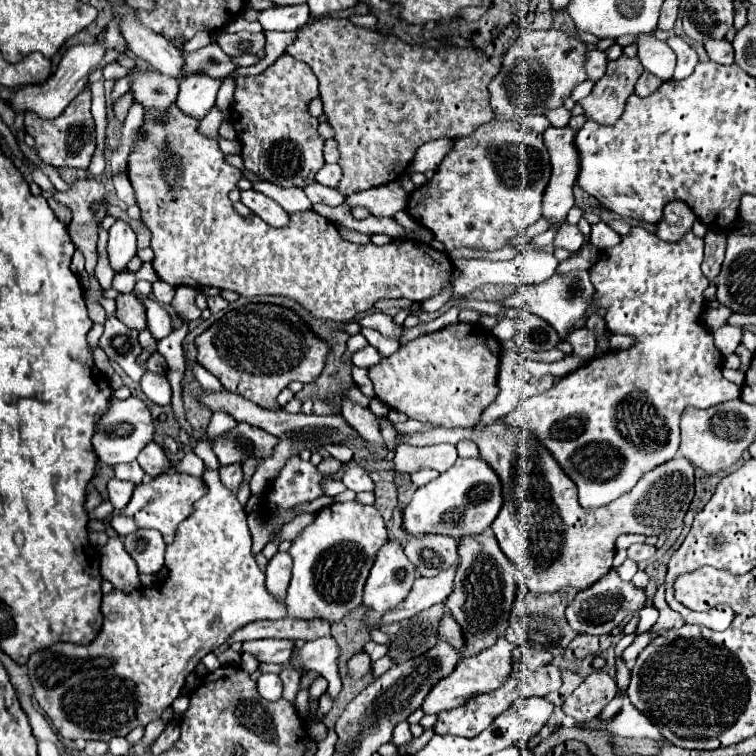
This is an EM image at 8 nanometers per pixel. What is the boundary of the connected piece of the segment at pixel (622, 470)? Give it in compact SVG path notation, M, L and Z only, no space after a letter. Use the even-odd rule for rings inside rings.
M632 228L632 232L628 236L622 236L622 242L618 246L604 250L598 259L598 264L592 266L589 271L590 282L594 284L594 294L596 294L594 308L602 308L602 306L608 308L606 326L610 328L612 334L628 334L628 336L634 336L638 342L632 348L624 350L624 352L608 352L608 356L604 356L604 358L594 358L592 362L588 362L582 368L574 370L572 374L564 376L550 390L524 400L520 406L516 406L512 412L508 412L504 416L504 424L506 426L512 426L512 428L518 428L518 430L524 430L524 432L534 432L534 436L538 436L542 446L554 456L554 460L558 460L558 466L562 470L566 470L566 476L570 476L570 480L574 480L574 484L578 486L578 502L582 504L582 508L596 508L596 506L612 502L614 498L618 498L624 492L628 492L648 470L652 470L652 468L660 466L662 462L668 462L670 458L674 458L676 452L678 452L678 444L680 444L680 440L678 440L678 422L680 422L680 416L682 416L686 406L710 408L710 406L716 406L720 402L740 398L740 386L728 382L722 376L722 372L720 372L722 354L714 346L712 334L700 322L700 316L704 312L704 296L702 296L702 292L710 284L706 280L706 276L702 274L702 270L700 270L702 256L704 256L704 240L694 236L692 232L688 232L684 236L684 240L680 240L676 244L670 244L670 242L660 240L656 234L652 234L652 232L644 230L644 228Z

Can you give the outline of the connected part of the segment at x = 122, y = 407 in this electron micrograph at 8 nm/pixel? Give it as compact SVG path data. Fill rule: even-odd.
M130 396L128 400L112 398L108 412L102 416L102 420L98 424L98 432L92 436L92 446L104 464L114 466L114 464L136 460L140 450L146 444L150 444L154 440L154 436L156 436L154 422L152 422L148 406L142 400L138 400L134 396Z

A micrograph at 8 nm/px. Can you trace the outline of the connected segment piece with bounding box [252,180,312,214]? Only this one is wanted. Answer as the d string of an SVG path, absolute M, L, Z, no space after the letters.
M252 180L252 188L274 198L288 214L294 214L294 212L302 212L302 210L312 210L312 204L310 200L306 198L304 190L298 190L298 188L278 188L274 184L268 184L268 182L262 182L262 180Z

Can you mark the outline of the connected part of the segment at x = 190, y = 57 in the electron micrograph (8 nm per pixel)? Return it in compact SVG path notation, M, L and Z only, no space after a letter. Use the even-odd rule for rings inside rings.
M216 42L194 50L194 52L186 52L182 50L182 58L186 58L186 76L192 72L202 72L208 74L212 78L224 78L228 76L232 70L236 70L238 66L232 64L230 56L226 56Z

